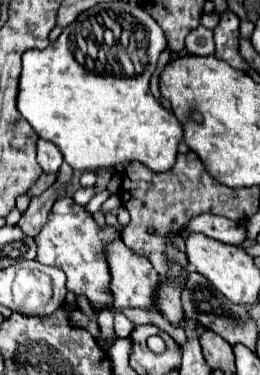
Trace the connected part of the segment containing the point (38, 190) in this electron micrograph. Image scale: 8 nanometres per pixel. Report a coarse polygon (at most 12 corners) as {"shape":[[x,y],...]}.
{"shape":[[42,174],[28,190],[30,198],[40,196],[54,184],[52,174]]}

